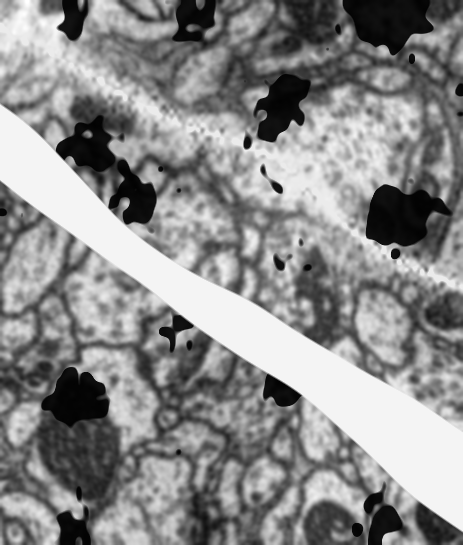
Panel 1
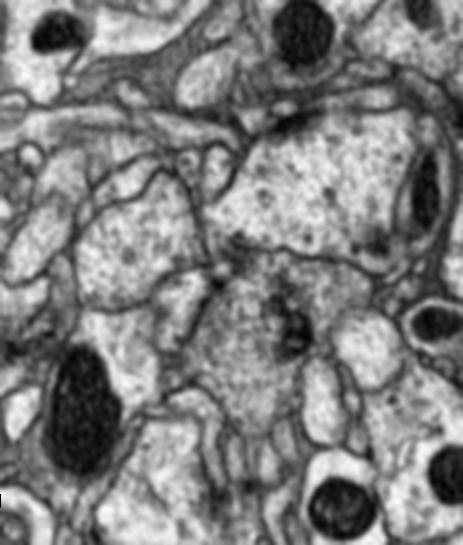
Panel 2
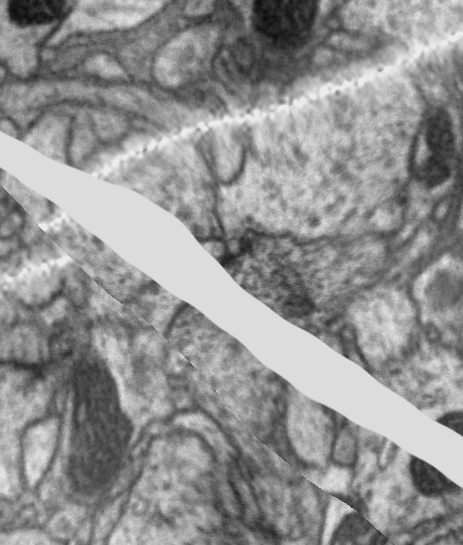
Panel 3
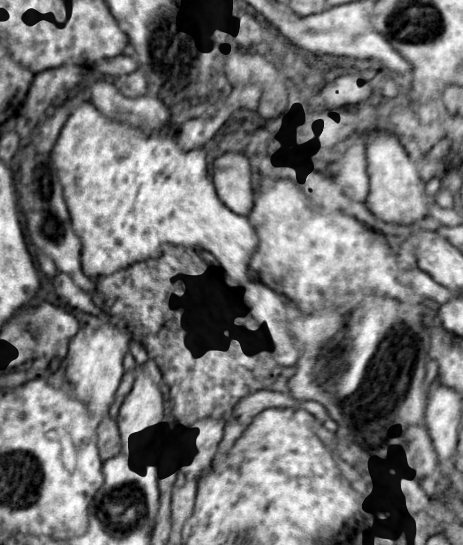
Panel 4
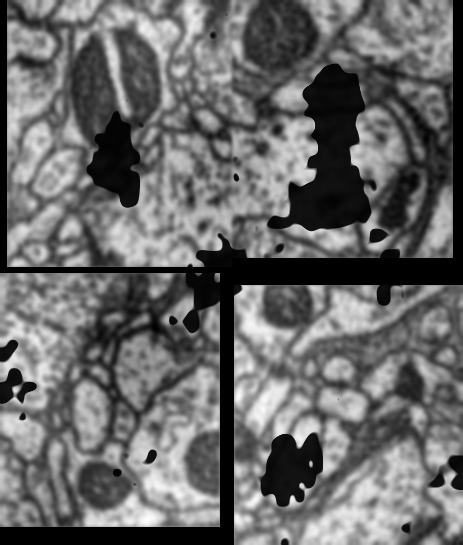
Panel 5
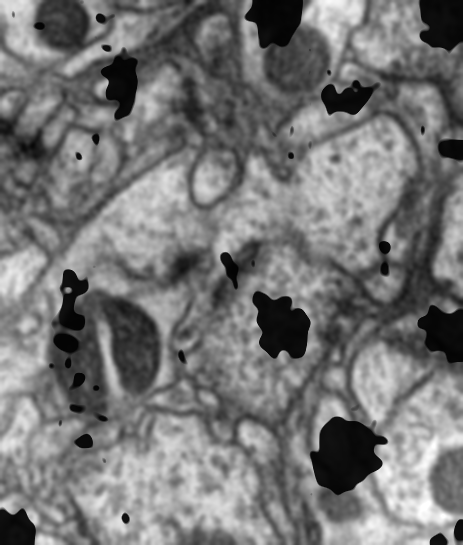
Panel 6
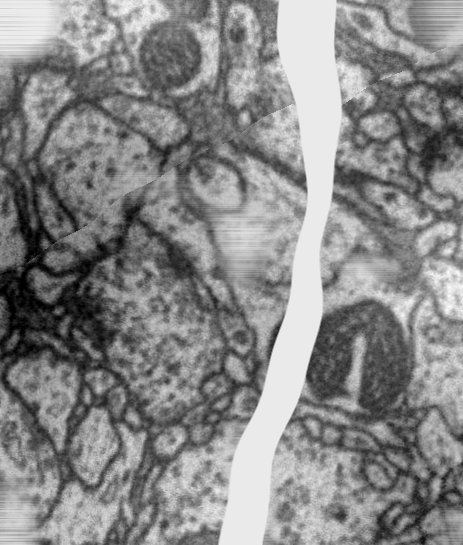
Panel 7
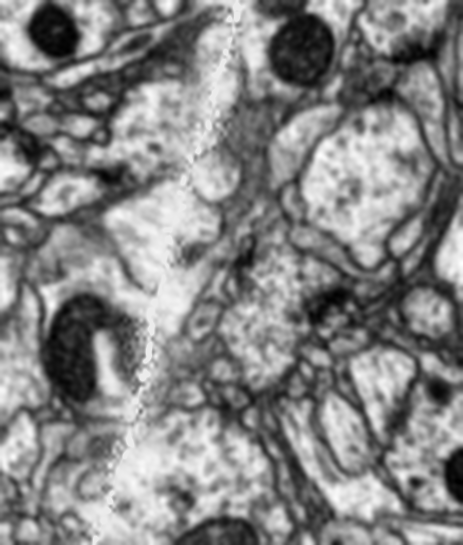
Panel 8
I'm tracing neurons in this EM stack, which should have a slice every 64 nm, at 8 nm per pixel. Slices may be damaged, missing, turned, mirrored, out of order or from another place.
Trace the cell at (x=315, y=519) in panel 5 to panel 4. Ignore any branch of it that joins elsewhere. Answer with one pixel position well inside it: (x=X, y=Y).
(x=319, y=261)

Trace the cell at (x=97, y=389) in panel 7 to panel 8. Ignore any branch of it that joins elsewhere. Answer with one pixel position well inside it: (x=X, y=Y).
(x=320, y=357)

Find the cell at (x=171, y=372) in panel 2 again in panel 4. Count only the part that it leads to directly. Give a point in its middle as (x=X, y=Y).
(x=277, y=384)

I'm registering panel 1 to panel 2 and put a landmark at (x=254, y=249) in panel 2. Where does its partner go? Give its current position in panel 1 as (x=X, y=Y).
(x=289, y=220)

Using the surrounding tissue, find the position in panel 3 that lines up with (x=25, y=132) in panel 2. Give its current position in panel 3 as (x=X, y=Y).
(x=2, y=107)

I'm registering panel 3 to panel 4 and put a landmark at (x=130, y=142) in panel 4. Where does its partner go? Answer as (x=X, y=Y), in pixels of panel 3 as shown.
(x=337, y=107)

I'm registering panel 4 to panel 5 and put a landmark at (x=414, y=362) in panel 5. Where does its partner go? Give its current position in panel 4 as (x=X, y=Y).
(x=267, y=78)

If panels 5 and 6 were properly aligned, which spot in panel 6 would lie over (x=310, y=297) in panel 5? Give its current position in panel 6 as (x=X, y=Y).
(x=88, y=22)

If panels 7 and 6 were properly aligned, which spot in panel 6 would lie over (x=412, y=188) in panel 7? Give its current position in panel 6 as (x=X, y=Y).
(x=55, y=178)

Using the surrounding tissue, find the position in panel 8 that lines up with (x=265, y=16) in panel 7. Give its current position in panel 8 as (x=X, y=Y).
(x=188, y=40)

